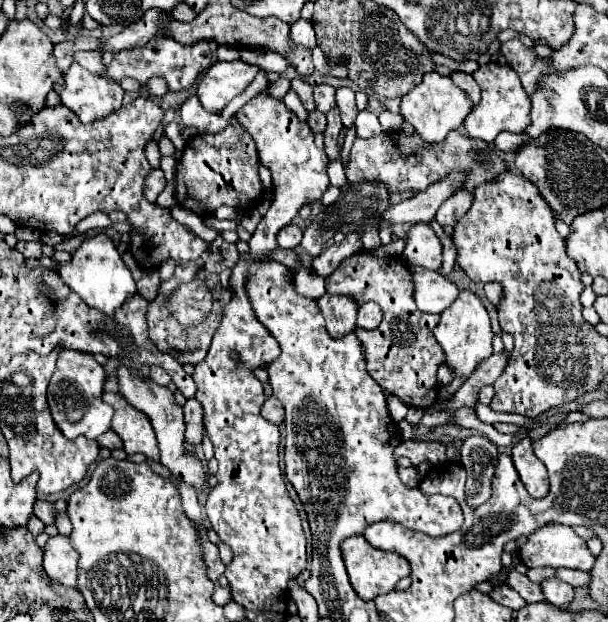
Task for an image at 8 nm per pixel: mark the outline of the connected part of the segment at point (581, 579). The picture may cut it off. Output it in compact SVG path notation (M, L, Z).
M557 569L555 577L569 583L571 587L587 587L589 585L589 573L583 571L571 571L571 569Z

